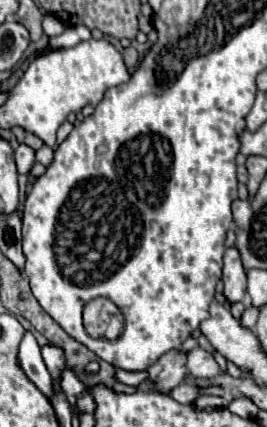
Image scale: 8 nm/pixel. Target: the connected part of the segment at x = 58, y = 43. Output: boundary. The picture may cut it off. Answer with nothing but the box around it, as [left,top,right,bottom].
[48,25,90,49]

